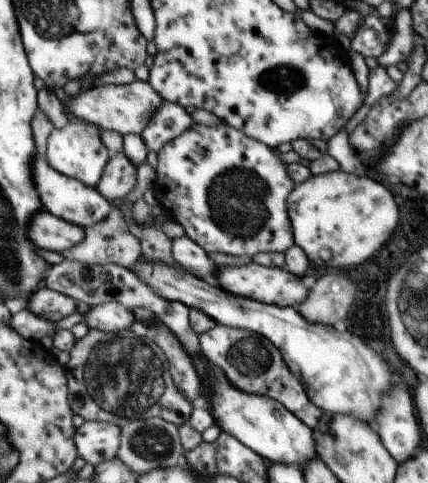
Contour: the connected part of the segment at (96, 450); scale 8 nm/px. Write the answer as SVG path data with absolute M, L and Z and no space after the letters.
M119 421L109 424L108 422L83 422L75 433L76 451L85 463L95 466L103 461L115 457L119 447Z

